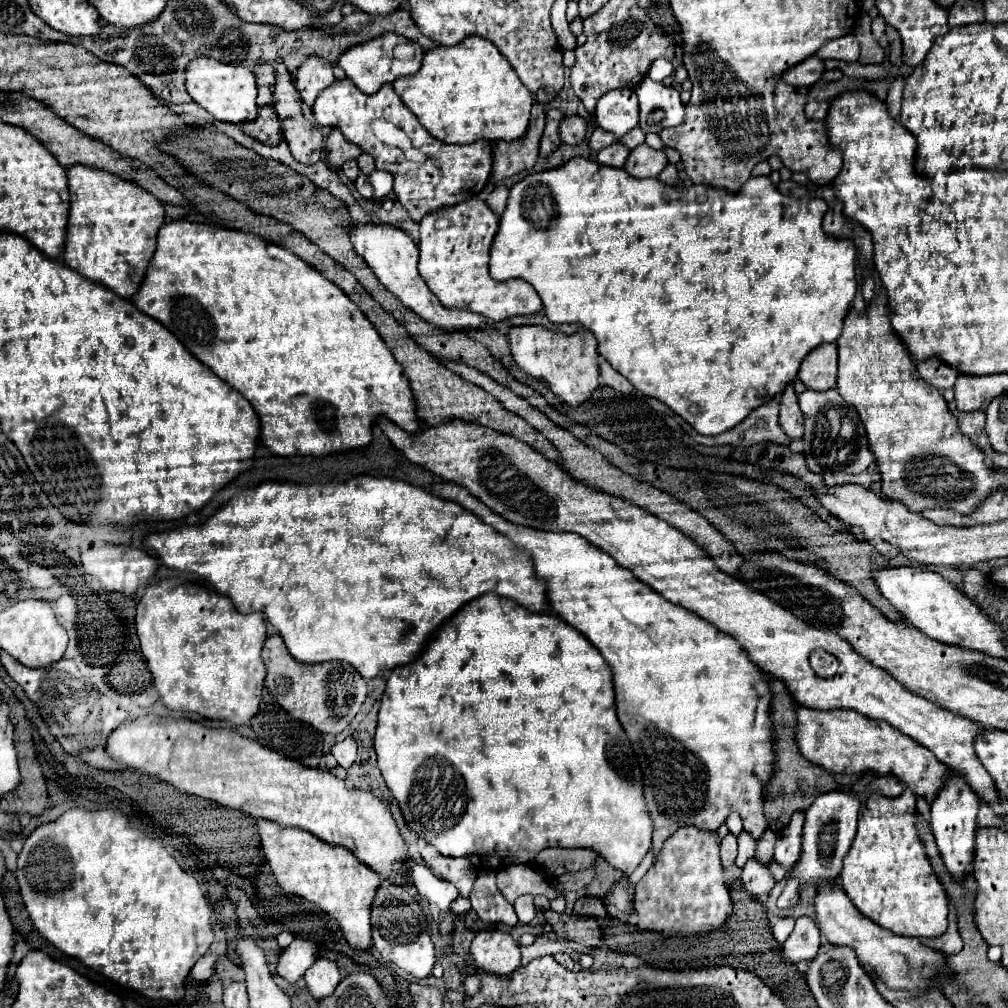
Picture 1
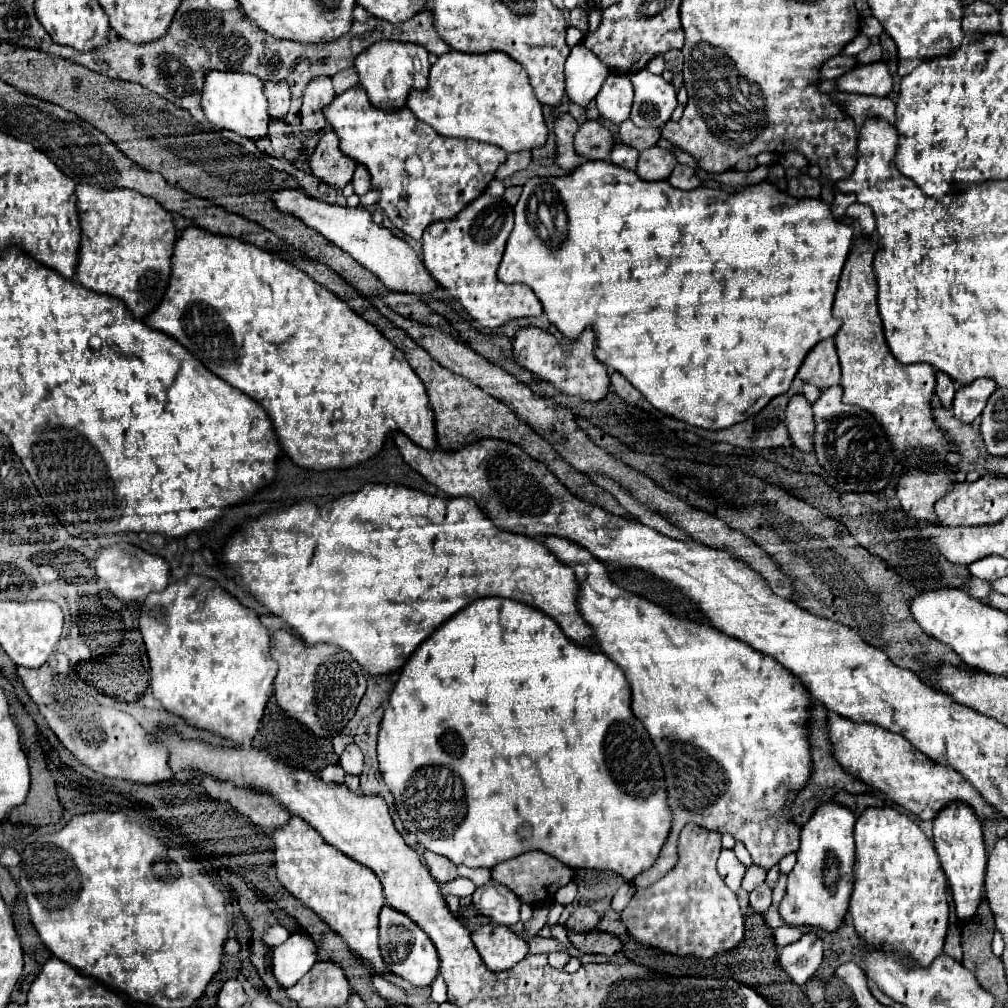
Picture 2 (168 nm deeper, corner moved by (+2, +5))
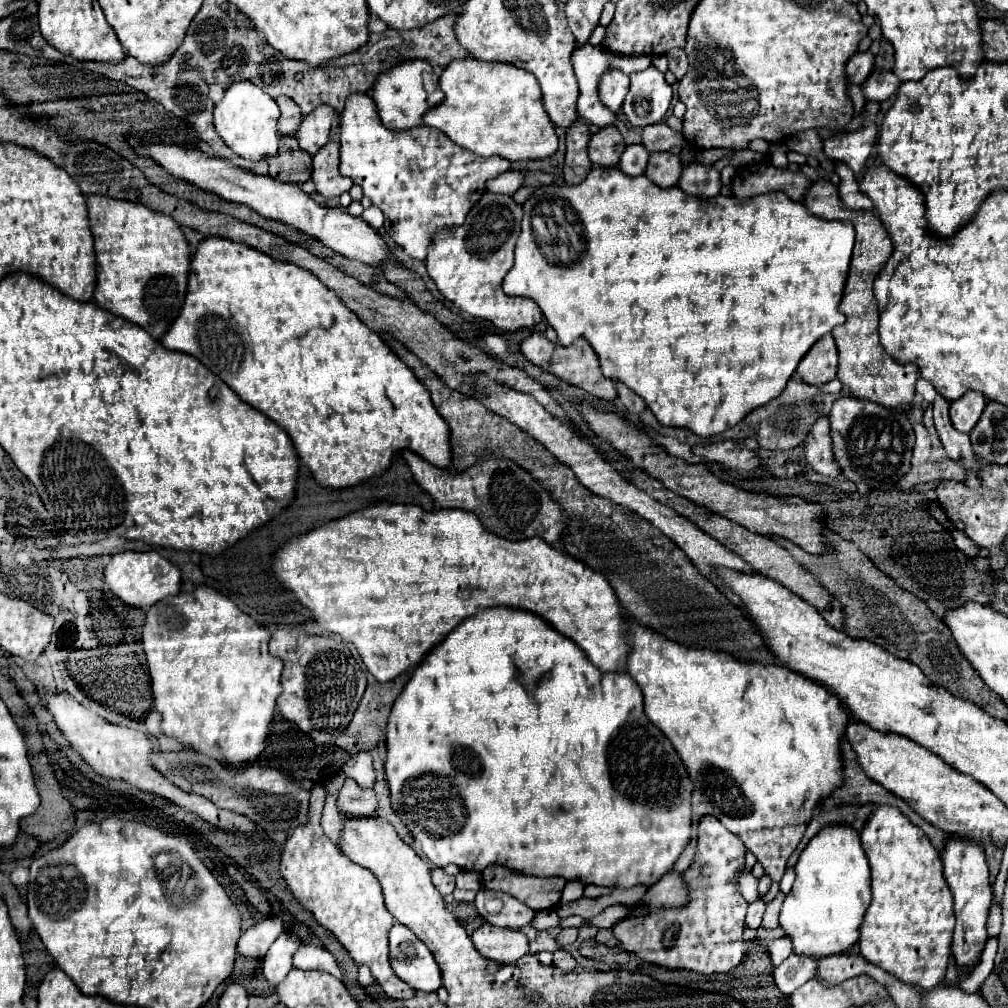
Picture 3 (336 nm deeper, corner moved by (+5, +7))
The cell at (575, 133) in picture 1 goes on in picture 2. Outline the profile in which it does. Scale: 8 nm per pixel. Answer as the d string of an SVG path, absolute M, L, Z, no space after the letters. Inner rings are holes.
M586 120L578 126L574 134L574 148L586 160L608 160L608 154L614 144L616 142L610 132L596 120Z

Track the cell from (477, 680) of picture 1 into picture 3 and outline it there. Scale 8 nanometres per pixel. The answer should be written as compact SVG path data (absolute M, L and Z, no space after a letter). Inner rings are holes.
M485 608L479 614L467 618L465 622L459 624L459 628L455 628L439 646L435 646L429 656L423 660L423 664L413 672L411 680L407 682L407 686L403 688L403 692L399 694L399 698L393 704L391 716L389 716L389 724L387 724L387 764L385 764L385 772L387 772L387 780L389 780L389 790L391 790L391 804L393 810L403 818L407 830L413 834L413 838L421 844L421 850L425 854L425 858L429 862L433 862L435 866L445 866L445 864L457 864L461 866L461 870L473 870L473 872L483 872L483 868L499 864L505 866L513 872L525 872L525 874L533 874L539 878L551 878L551 876L561 876L567 882L577 880L581 884L595 884L595 886L613 886L613 888L633 888L633 886L653 886L663 874L667 874L673 864L677 862L677 858L681 856L681 852L685 850L685 846L691 840L691 792L693 792L693 784L691 778L687 776L687 770L683 768L683 760L679 758L679 754L675 752L673 744L669 740L665 740L665 736L661 734L661 730L657 730L653 724L631 724L631 722L647 722L647 716L643 712L643 694L641 688L635 684L635 680L631 680L629 674L603 674L599 668L595 668L591 664L591 660L587 660L587 654L569 638L561 636L557 630L553 630L551 626L547 626L539 616L531 614L531 612L523 612L523 610L513 610L513 608ZM545 676L545 684L537 684L539 678ZM657 738L657 740L653 740ZM661 738L661 740L659 740ZM635 790L637 790L637 800L635 800Z

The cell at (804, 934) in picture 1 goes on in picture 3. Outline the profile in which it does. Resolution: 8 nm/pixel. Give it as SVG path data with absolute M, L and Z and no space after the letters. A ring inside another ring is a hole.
M791 954L785 962L781 962L775 968L773 978L775 978L777 988L785 996L789 996L793 990L797 990L799 986L803 986L807 980L811 980L815 976L815 968L817 968L817 960L815 958Z

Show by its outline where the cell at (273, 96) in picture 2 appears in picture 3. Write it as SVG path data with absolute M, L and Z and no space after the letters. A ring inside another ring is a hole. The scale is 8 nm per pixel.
M279 96L277 104L281 108L281 118L279 118L279 132L281 136L295 136L299 130L299 124L303 120L301 108L289 100L287 96Z

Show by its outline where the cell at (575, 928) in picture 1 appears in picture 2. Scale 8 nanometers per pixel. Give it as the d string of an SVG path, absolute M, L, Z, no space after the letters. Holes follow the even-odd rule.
M568 930L568 938L580 952L612 956L622 948L622 942L618 940L618 936L610 936L608 932L602 932L602 930L590 930L586 934L574 934L574 930Z

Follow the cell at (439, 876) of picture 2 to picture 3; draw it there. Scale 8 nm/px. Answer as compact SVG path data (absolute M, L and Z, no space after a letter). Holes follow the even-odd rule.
M441 868L431 870L431 876L433 876L433 884L441 892L441 896L447 896L447 894L451 894L455 890L455 878L445 874Z

